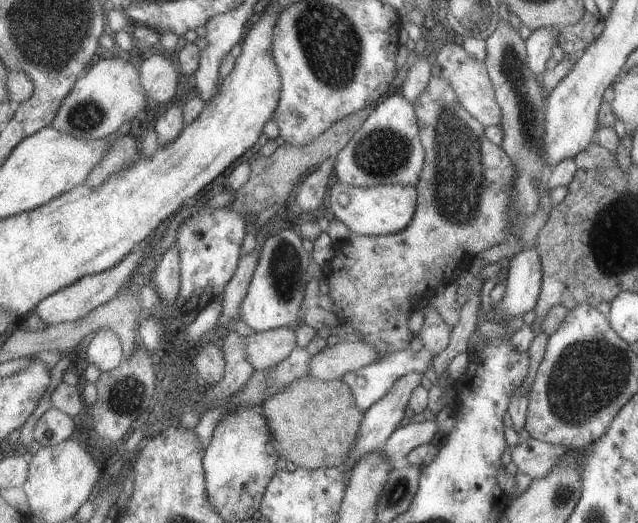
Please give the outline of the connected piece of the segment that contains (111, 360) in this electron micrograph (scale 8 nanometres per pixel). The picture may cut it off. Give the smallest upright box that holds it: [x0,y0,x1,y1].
[82,329,125,372]

